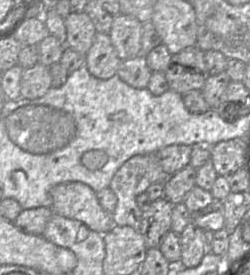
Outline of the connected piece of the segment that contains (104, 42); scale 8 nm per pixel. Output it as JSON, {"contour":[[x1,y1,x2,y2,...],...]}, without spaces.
{"contour":[[97,32,86,54,85,66,96,77,107,79,116,75,120,60,108,33]]}

